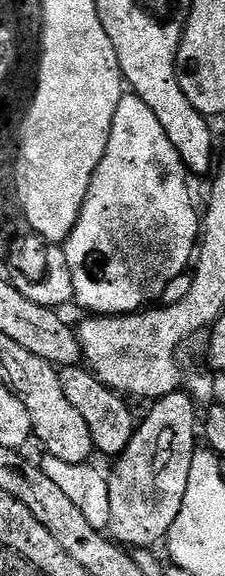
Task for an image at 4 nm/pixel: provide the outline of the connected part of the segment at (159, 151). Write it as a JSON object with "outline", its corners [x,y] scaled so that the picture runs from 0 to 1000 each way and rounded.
{"outline":[[[542,161],[529,188],[511,188],[467,269],[413,300],[351,382],[280,422],[298,465],[316,465],[338,530],[396,538],[378,542],[413,549],[604,545],[716,521],[760,486],[844,467],[902,385],[884,365],[876,372],[858,359],[836,313],[796,264],[778,264],[778,250],[742,243],[742,229],[724,229],[724,215],[707,215],[689,194],[671,194],[671,188],[653,188],[604,163]]]}

